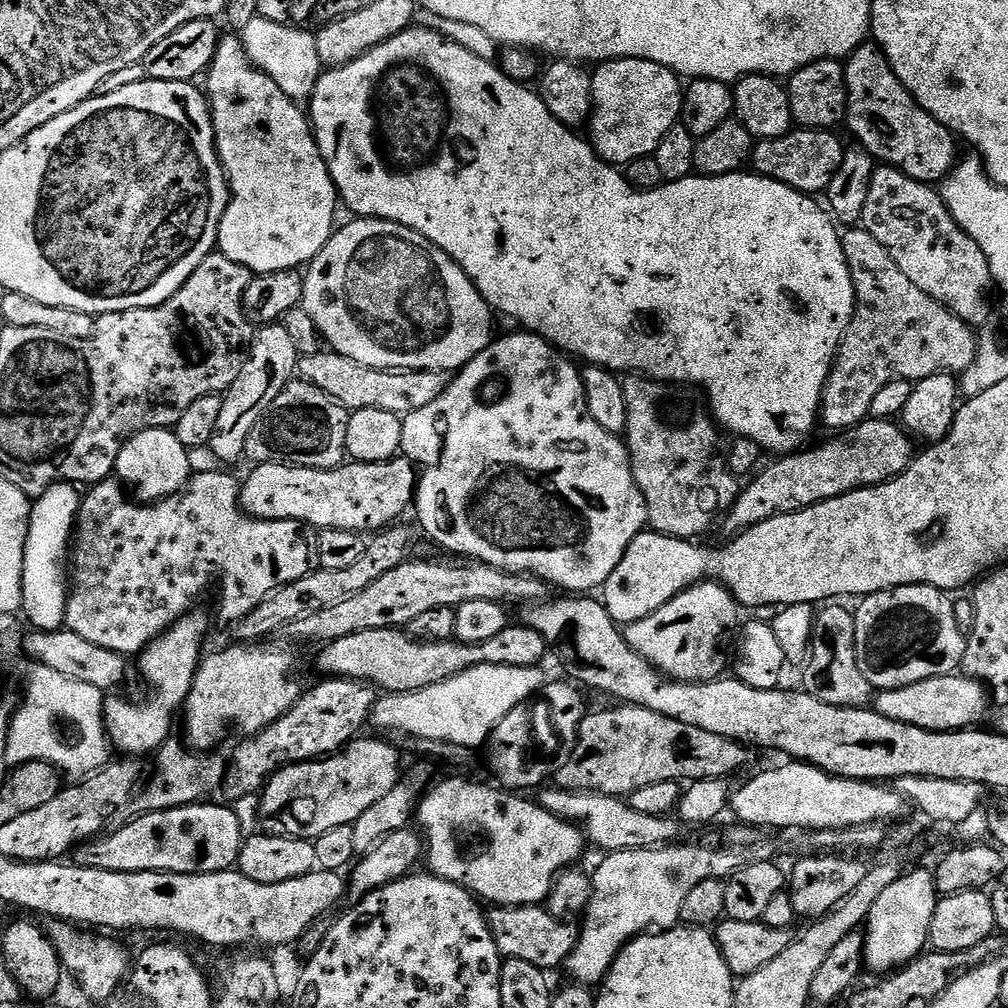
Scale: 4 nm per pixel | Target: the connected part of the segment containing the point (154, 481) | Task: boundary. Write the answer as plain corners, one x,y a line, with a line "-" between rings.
151,428
134,434
134,438
125,442
122,454
118,454
115,475
137,501
155,502
180,491
188,483
191,472
188,449
178,442
175,431
172,428

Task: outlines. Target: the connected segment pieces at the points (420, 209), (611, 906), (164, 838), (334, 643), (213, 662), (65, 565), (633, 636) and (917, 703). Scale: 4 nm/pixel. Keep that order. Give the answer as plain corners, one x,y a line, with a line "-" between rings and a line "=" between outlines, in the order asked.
413,26
402,34
394,34
394,38
374,46
366,54
354,58
354,62
350,62
346,66
321,71
318,82
314,86
310,97
310,105
312,104
312,112
310,108
310,123
318,142
318,150
330,170
330,178
334,182
337,197
342,201
343,207
345,204
352,211
352,214
360,218
398,222
402,226
422,234
430,242
434,242
434,246
441,248
472,279
472,285
483,294
489,308
497,313
505,312
510,319
517,320
520,323
517,325
521,329
535,332
536,335
548,341
548,343
554,345
554,347
560,349
561,352
569,357
577,358
576,356
581,356
582,359
588,360
584,362
587,362
589,365
597,368
607,368
608,371
617,374
643,374
653,380
662,380
681,386
695,386
697,389
702,390
717,425
725,433
733,432
731,434
733,437
753,440
765,453
791,454
803,449
811,441
808,439
811,438
816,424
818,428
818,417
822,412
824,383
828,381
828,375
832,373
832,361
836,358
836,350
840,347
842,338
850,326
852,315
856,309
854,282
852,281
850,270
846,266
846,254
842,254
841,233
839,231
836,232
837,225
834,223
833,217
823,207
820,209
812,201
815,199
809,193
799,192
782,182
771,180
765,176
755,175
748,170
741,170
734,174
726,174
725,176
693,174
681,180
669,180
661,184
659,188
649,192
638,192
636,187
624,177
623,171
617,170
613,165
602,160
595,148
592,147
591,143
583,135
580,137
580,134
577,134
573,129
568,128
562,122
558,122
558,118
554,118
554,114
550,114
550,110
546,110
546,102
542,102
539,91
532,89
531,92
530,89
531,87
520,84
517,80
510,79
504,72
503,67
497,66
491,60
478,58
478,54
470,54
470,50
465,50
464,47
458,46
458,42
446,38
441,32
436,32
433,28
=
684,843
609,852
603,857
596,872
591,873
592,897
582,917
584,925
579,925
574,950
568,955
566,971
575,983
599,985
630,941
653,930
667,930
681,923
682,906
698,882
724,880
741,867
742,860
732,852
707,848
704,844
=
199,802
181,808
158,810
157,812
137,815
129,824
121,826
117,832
109,831
99,839
93,838
77,847
74,852
75,863
87,868
101,868
115,872
226,872
239,861
240,846
246,837
238,822
235,807
223,808
220,804
=
513,623
502,634
477,644
461,644
453,638
442,642
426,642
415,640
407,631
398,628
383,628
382,630
362,630
358,634
346,634
346,638
330,640
319,649
320,657
316,660
316,668
328,678
343,678
346,680
363,680
384,694
393,692
413,692
426,686
438,686
438,682
446,682
446,678
454,678
454,674
462,674
474,666
489,664
490,666
518,666
519,668
535,668
541,663
544,655
549,655
550,646
538,632
529,628
527,623
=
232,646
221,652
212,652
203,657
196,677
192,679
192,687
188,690
184,708
184,736
189,749
197,753
211,753
228,736
231,728
241,728
245,737
256,735
266,726
270,726
282,714
286,714
299,702
302,687
292,678
290,673
296,666
296,656
288,648
264,648
268,646
=
55,484
46,494
35,497
28,516
28,533
22,570
23,615
28,615
33,629
54,632
65,627
64,611
70,591
70,545
74,540
76,515
80,512
82,492
74,484
=
701,582
675,596
654,614
627,625
623,634
630,647
667,679
702,684
705,680
718,680
725,675
724,667
727,664
729,667
730,656
724,653
724,643
741,623
739,611
736,600
724,585
=
953,674
930,678
926,682
914,682
914,686
881,691
875,697
874,708
894,722
906,722
931,732
955,732
979,725
976,723
988,708
987,694
985,685
980,681
973,680
971,676

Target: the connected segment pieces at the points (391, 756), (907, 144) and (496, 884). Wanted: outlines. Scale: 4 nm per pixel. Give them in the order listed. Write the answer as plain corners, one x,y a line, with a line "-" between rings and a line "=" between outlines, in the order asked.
356,738
351,741
343,750
319,760
307,760
301,764
287,764
286,767
280,768
268,780
262,789
262,795
259,797
259,823
262,825
263,831
270,836
293,836
299,840
315,841
316,837
326,834
326,830
334,830
334,826
352,825
362,814
366,814
366,810
370,810
370,806
374,806
374,802
378,802
382,798
386,798
386,794
390,794
390,790
394,790
394,786
400,783
402,779
402,768
400,772
400,756
387,744
384,740
360,740
=
871,43
861,44
847,57
844,77
848,91
846,128
860,139
859,147
881,165
897,168
919,184
939,185
957,163
957,137
902,86
883,52
=
444,780
433,783
430,790
423,793
422,799
418,804
418,820
420,816
419,831
422,833
422,839
426,845
426,864
430,867
431,875
441,876
444,880
449,880
455,884
468,889
473,896
481,901
489,900
489,905
499,906
501,908
521,908
531,904
540,906
547,901
548,895
552,892
552,883
561,872
571,869
572,864
586,849
586,837
575,824
570,824
566,820
559,820
554,814
550,814
545,808
540,807
535,799
523,800
525,798
520,794
513,794
511,791
501,790
499,787
491,788
488,784
471,784
468,780

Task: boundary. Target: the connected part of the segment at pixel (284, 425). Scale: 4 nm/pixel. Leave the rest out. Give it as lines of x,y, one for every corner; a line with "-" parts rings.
293,379
274,398
246,438
244,456
258,464
290,464
293,468
338,468
345,463
346,426
349,409
327,396
318,386

